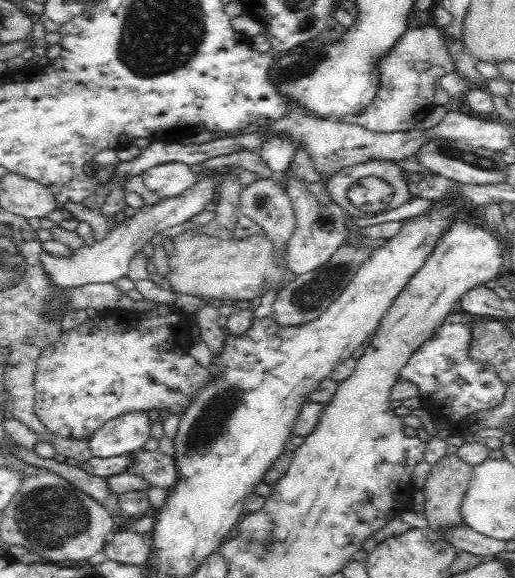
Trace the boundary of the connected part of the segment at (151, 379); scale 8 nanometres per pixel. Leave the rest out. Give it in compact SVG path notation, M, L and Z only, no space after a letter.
M164 302L143 312L100 310L98 316L88 318L78 327L63 330L62 336L43 349L37 360L34 379L37 418L55 436L88 441L111 419L131 411L149 412L157 408L180 415L195 391L211 379L209 369L198 364L188 352L193 323L190 317L181 314L180 309Z

